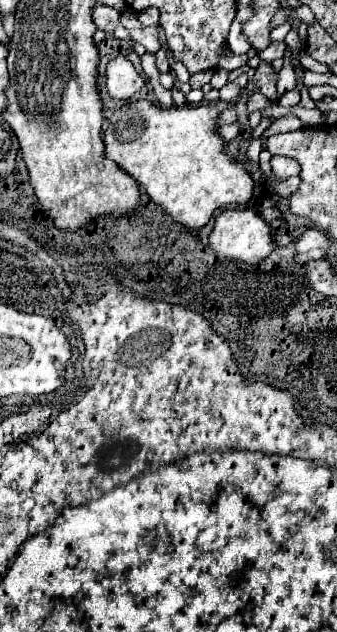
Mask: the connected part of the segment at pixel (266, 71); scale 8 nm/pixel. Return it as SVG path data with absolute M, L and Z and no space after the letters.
M261 60L259 68L255 70L255 76L251 78L251 82L273 102L279 102L279 96L277 96L277 88L275 88L275 82L277 82L277 72L273 70L271 62L265 62Z

